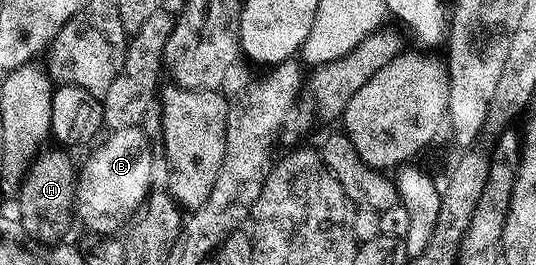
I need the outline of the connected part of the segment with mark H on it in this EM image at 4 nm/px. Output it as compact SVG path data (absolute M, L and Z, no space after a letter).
M56 150L60 152L45 151L33 163L31 170L25 176L25 180L21 182L18 202L20 202L20 224L24 227L23 235L37 236L40 240L54 240L50 242L60 242L65 239L64 236L68 232L68 227L71 226L72 220L74 224L74 209L76 202L76 178L78 175L77 169L72 168L72 160L67 151Z

